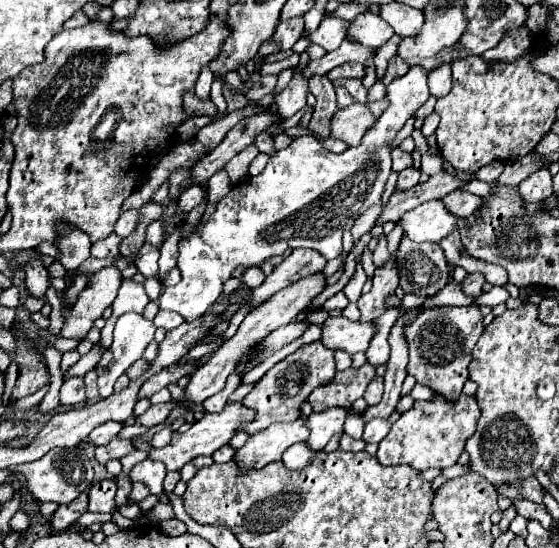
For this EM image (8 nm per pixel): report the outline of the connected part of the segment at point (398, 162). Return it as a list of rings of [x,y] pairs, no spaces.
[[[395,147],[395,149],[391,151],[391,157],[393,157],[393,171],[397,171],[397,173],[413,165],[411,155],[409,155],[409,153],[405,153],[405,151],[401,151],[399,147]]]

